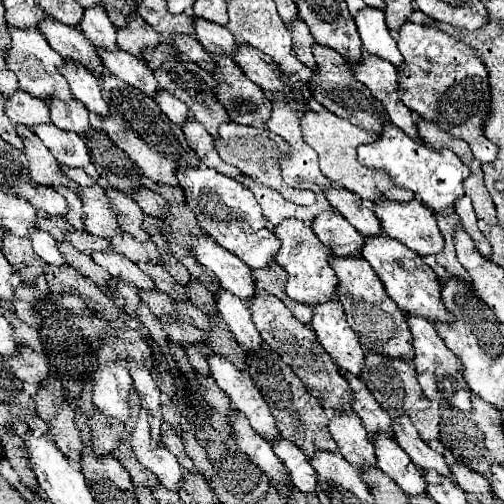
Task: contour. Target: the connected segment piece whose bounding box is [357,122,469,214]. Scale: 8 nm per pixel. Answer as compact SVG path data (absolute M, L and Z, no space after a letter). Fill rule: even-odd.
M389 122L381 126L381 134L377 136L377 140L359 146L357 154L365 166L385 168L397 186L413 190L427 208L433 208L439 214L447 214L447 208L453 208L455 200L465 194L463 180L469 176L469 168L451 150L433 150L427 144L417 144L401 128Z

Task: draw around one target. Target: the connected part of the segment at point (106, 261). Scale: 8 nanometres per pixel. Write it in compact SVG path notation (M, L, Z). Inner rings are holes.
M109 249L105 252L90 251L93 260L103 266L112 276L135 285L137 288L155 288L153 282L149 280L147 274L143 274L139 267L127 259L125 256Z

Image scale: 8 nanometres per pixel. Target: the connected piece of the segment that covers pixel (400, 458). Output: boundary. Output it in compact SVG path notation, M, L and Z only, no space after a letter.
M375 434L373 446L375 446L375 456L377 456L377 466L385 474L389 474L407 496L425 494L427 484L421 476L421 470L411 462L405 450L391 436Z

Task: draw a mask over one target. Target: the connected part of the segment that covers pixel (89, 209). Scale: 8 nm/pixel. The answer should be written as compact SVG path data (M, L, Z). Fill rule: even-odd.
M61 166L61 170L67 174L67 178L79 184L79 198L83 202L83 214L85 214L83 218L85 230L93 236L103 236L103 238L113 236L113 232L121 232L117 216L105 204L105 194L97 192L95 184L91 184L91 178L79 168Z

